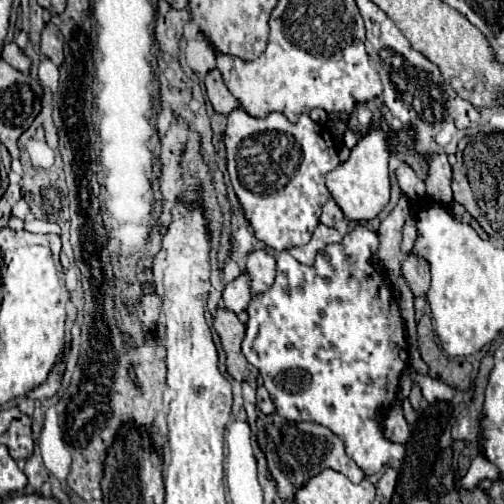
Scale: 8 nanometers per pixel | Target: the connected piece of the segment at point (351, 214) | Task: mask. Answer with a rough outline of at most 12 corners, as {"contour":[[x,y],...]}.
{"contour":[[371,127],[327,189],[349,221],[389,203],[389,147]]}

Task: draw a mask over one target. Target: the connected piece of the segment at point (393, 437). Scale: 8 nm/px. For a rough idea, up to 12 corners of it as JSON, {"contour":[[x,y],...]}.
{"contour":[[399,403],[385,417],[383,427],[389,441],[403,445],[409,425]]}

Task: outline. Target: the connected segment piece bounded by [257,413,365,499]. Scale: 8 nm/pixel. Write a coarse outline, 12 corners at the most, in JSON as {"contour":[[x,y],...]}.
{"contour":[[277,413],[257,439],[279,497],[323,469],[353,483],[363,471],[341,437]]}

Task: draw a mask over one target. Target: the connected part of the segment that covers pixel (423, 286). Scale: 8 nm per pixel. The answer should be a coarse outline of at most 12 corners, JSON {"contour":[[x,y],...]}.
{"contour":[[409,253],[401,265],[415,297],[431,283],[429,263]]}

